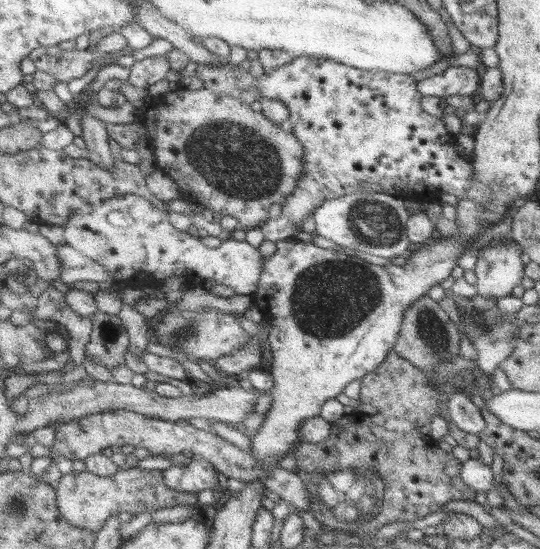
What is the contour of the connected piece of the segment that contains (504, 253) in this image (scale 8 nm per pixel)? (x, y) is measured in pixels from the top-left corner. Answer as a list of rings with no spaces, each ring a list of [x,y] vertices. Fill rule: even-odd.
[[[511,239],[508,243],[493,245],[481,249],[476,260],[475,276],[477,282],[475,288],[478,294],[484,297],[495,296],[497,299],[511,295],[514,286],[521,285],[524,277],[524,264],[521,260],[520,248],[518,244]]]

